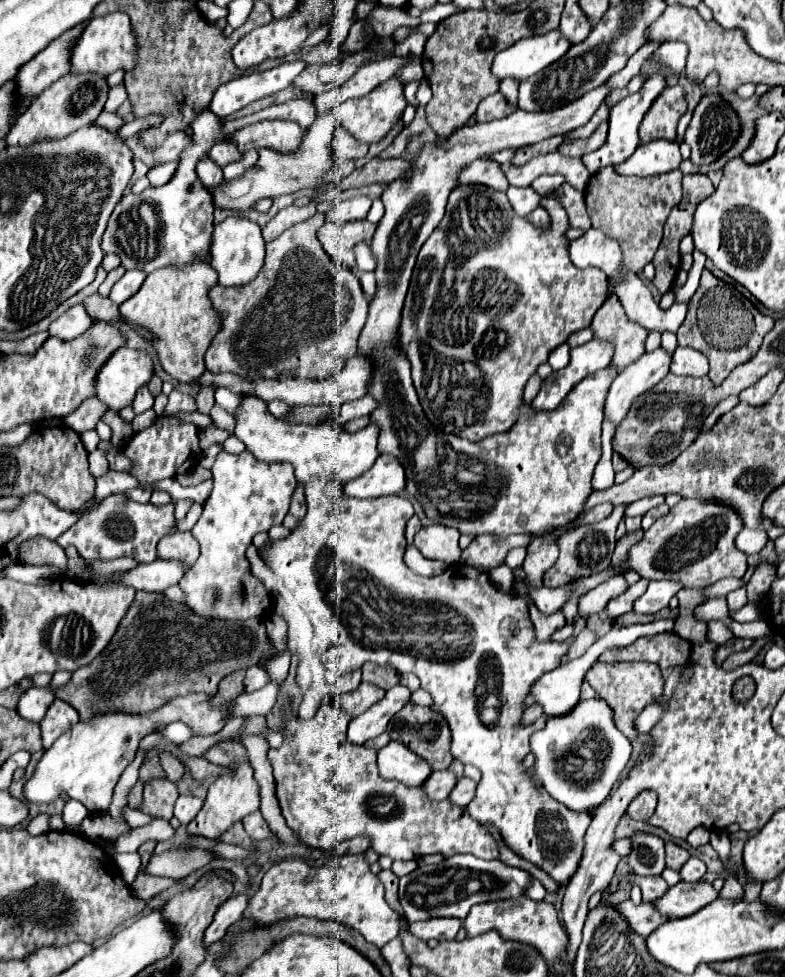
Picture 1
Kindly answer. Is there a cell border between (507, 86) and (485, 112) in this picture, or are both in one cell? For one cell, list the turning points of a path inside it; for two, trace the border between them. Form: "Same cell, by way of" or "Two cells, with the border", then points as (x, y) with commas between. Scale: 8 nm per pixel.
Two cells, with the border (499, 91), (507, 99), (507, 104), (509, 104), (509, 106), (516, 107)

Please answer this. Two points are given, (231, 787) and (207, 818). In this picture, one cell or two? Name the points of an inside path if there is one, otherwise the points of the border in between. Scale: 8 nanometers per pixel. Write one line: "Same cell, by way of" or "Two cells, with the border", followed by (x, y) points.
Same cell, by way of (229, 803)

